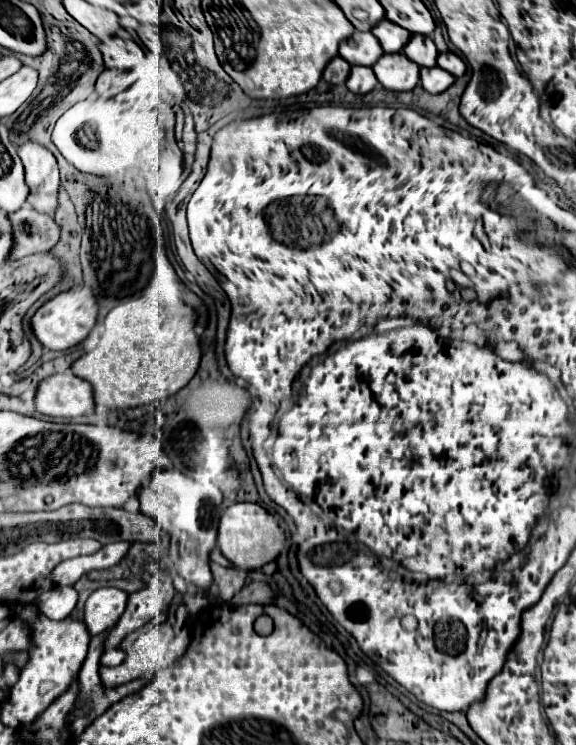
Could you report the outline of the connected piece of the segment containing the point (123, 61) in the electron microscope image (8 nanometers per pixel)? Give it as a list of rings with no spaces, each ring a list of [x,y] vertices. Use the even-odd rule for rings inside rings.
[[[111,37],[111,39],[99,43],[99,51],[103,53],[105,67],[109,67],[109,69],[127,71],[143,61],[143,51],[133,39],[125,41],[121,37]]]

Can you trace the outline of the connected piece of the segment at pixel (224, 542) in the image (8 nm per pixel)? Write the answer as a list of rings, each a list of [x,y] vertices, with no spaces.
[[[237,503],[229,509],[225,509],[225,513],[221,517],[217,545],[223,551],[223,555],[235,565],[235,569],[255,571],[255,569],[263,567],[265,563],[275,561],[281,555],[281,551],[285,547],[285,531],[279,527],[277,519],[261,505]]]

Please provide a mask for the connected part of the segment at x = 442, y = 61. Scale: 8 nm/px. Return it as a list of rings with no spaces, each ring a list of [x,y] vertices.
[[[443,51],[443,53],[439,53],[437,65],[439,65],[441,69],[449,71],[449,73],[455,75],[455,77],[461,77],[461,75],[465,73],[465,63],[463,63],[463,59],[461,59],[457,53],[453,53],[453,51]]]

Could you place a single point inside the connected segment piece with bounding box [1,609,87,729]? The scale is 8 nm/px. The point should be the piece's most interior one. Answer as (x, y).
(57, 656)

